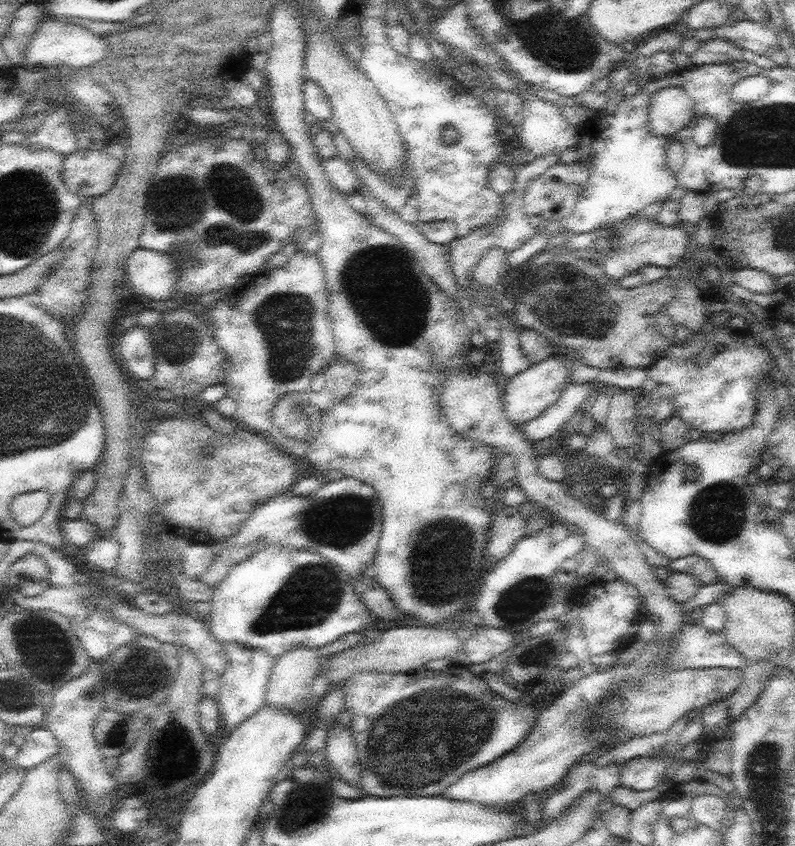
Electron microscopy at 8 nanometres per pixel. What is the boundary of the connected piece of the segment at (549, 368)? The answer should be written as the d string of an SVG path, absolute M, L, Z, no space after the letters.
M556 354L508 379L503 396L504 414L512 424L523 426L529 423L560 398L568 383L572 383L572 372L567 367L567 358L568 356Z

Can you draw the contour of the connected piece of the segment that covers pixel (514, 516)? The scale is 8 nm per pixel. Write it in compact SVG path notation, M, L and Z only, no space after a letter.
M506 506L500 512L495 510L488 537L488 556L494 558L494 562L496 563L506 558L514 550L514 547L526 538L528 534L527 530L528 522L522 513L520 513L520 506Z

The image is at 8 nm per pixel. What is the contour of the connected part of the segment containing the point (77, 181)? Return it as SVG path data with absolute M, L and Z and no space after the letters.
M122 139L113 140L100 150L76 149L64 157L62 178L77 196L90 198L107 193L118 178L126 158Z

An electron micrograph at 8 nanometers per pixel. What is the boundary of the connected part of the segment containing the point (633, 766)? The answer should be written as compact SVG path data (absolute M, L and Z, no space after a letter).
M646 754L634 758L622 766L620 785L637 790L647 791L662 783L669 766L669 759L654 759Z

